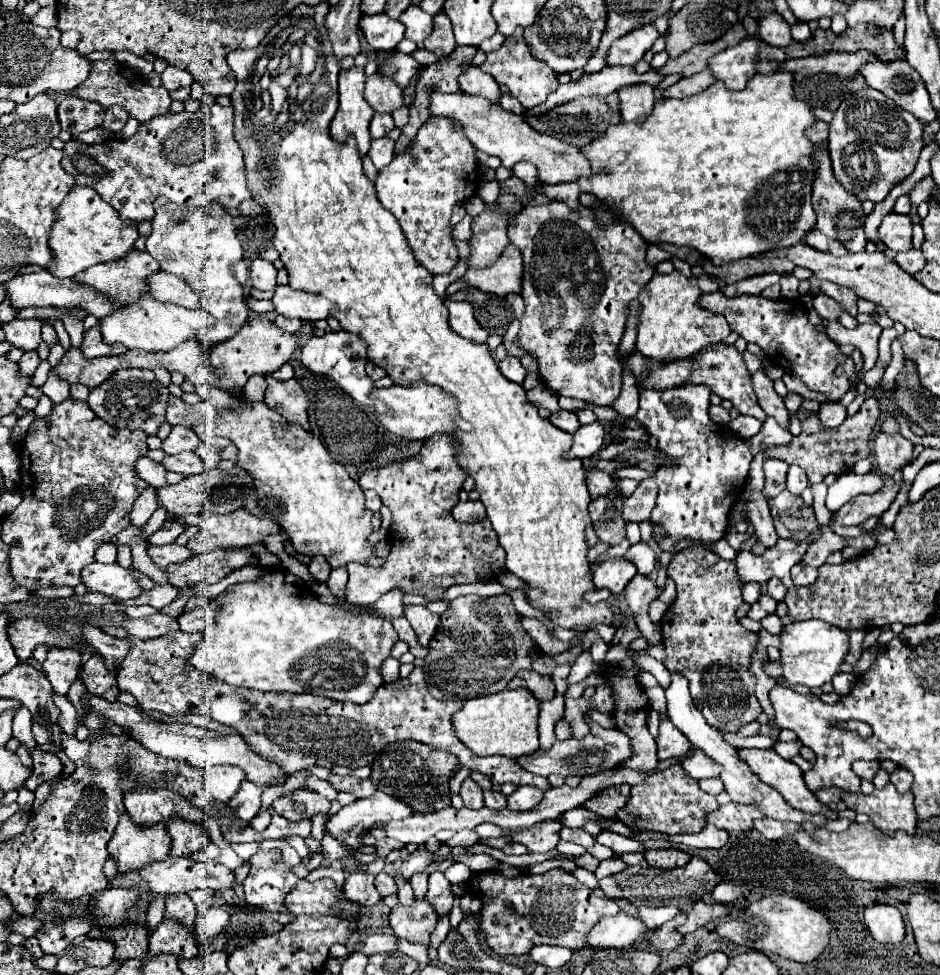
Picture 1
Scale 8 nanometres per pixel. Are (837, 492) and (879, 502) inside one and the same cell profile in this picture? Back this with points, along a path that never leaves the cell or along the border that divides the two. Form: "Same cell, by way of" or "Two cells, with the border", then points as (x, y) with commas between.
Two cells, with the border (834, 512), (838, 511), (848, 501), (854, 499), (854, 497), (877, 493), (885, 485), (886, 479)

